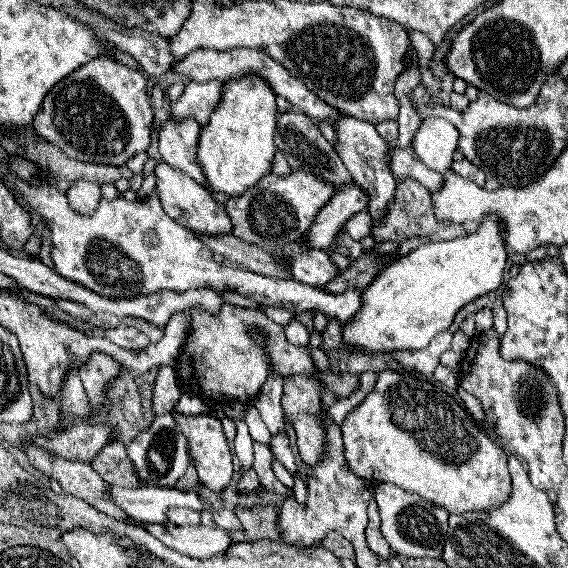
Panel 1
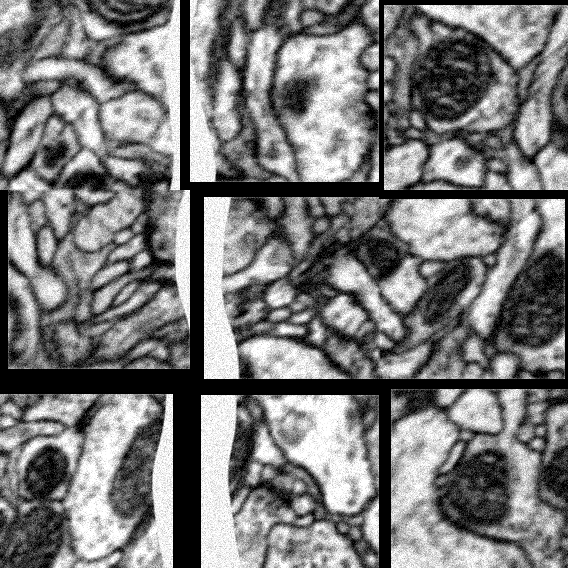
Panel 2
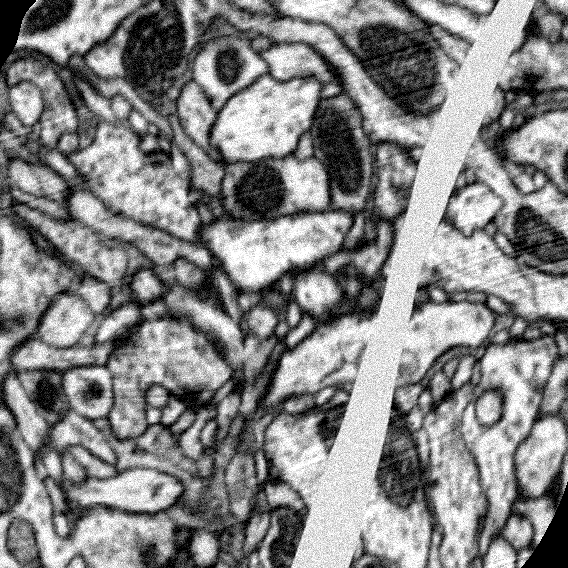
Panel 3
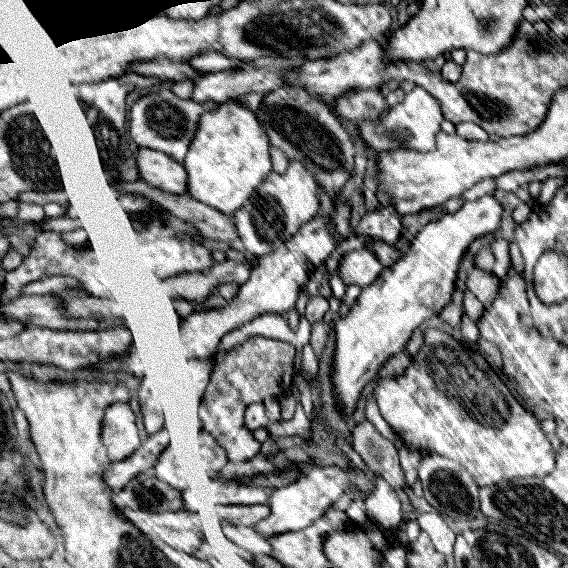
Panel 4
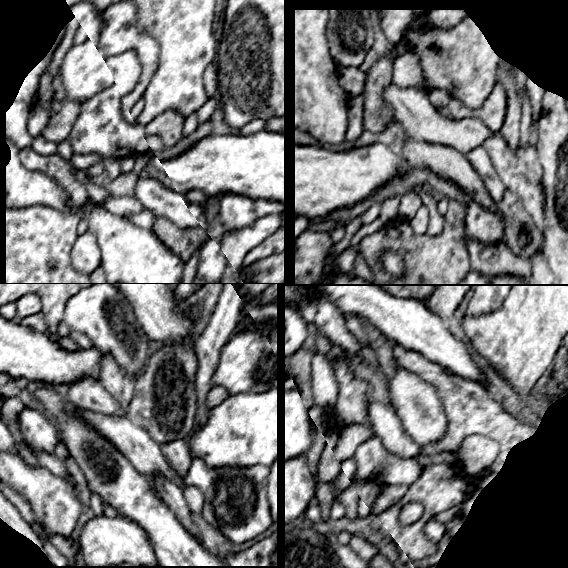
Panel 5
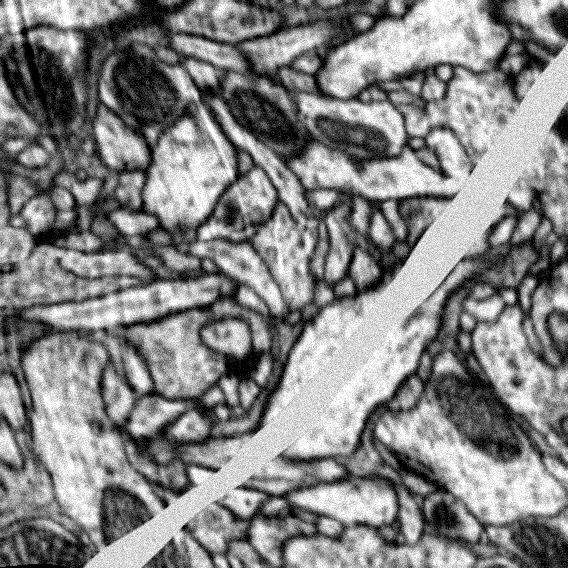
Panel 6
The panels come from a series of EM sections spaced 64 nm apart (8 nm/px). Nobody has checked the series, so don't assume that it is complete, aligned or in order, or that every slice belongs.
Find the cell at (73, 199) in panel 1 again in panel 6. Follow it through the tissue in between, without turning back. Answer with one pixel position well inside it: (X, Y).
(35, 156)

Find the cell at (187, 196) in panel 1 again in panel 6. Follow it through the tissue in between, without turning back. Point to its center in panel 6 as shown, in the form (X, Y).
(118, 147)

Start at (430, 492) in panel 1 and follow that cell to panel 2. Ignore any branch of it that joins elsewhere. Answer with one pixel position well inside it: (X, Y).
(130, 449)

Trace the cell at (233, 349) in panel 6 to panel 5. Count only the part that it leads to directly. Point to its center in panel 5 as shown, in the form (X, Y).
(391, 262)

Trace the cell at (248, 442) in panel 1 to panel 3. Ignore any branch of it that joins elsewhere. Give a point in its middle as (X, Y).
(177, 405)

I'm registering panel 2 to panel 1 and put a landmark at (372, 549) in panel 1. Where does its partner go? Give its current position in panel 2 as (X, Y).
(14, 432)

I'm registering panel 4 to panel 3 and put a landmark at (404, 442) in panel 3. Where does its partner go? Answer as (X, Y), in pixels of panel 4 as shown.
(472, 368)

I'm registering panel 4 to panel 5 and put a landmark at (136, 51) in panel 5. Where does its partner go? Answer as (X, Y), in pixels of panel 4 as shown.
(561, 306)

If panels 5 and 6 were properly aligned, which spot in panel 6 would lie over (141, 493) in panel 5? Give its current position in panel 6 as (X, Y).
(202, 24)

